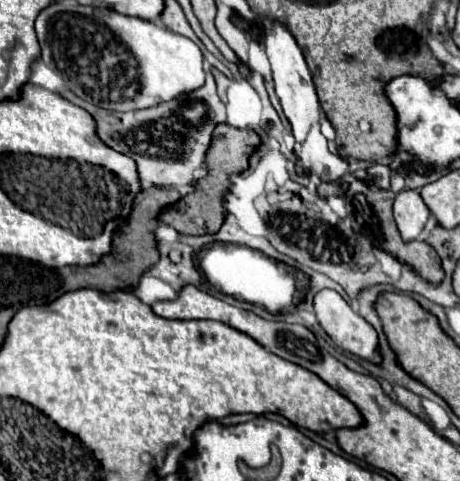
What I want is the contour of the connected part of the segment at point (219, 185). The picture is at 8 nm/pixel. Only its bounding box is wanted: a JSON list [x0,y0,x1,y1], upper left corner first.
[169,125,261,235]

